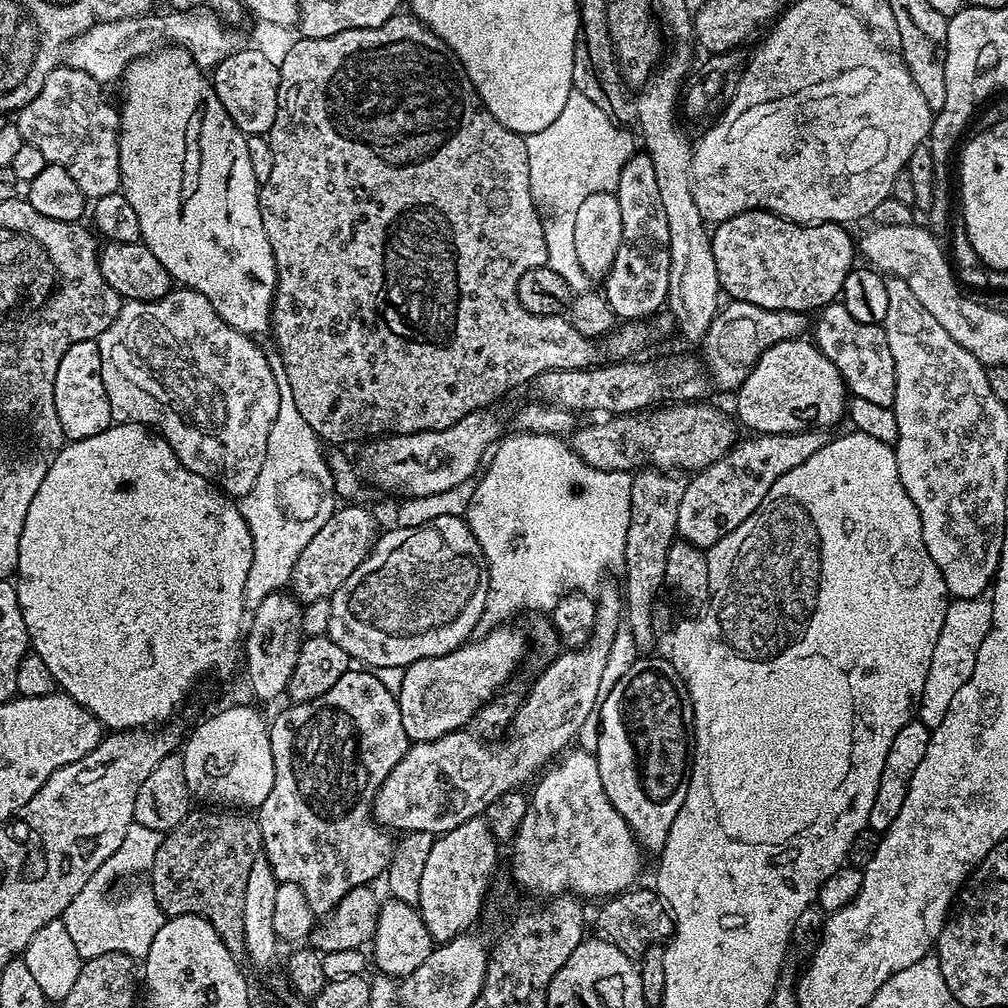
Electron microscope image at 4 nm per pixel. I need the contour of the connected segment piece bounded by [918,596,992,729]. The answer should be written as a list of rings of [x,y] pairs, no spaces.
[[[975,596],[965,600],[953,599],[949,603],[946,618],[942,618],[942,631],[938,634],[938,642],[934,642],[934,658],[930,658],[926,686],[918,701],[918,719],[928,728],[936,728],[938,722],[946,718],[946,710],[950,710],[954,694],[958,694],[958,690],[966,686],[970,674],[974,674],[974,662],[978,662],[978,646],[982,646],[982,638],[986,638],[991,625],[991,599]]]

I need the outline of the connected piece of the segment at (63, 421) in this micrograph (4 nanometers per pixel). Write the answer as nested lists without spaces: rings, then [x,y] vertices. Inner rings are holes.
[[[96,340],[74,342],[58,362],[58,378],[54,378],[54,406],[58,410],[58,422],[69,441],[94,438],[113,423],[110,414],[110,398],[106,398],[106,386],[102,386],[102,354]]]

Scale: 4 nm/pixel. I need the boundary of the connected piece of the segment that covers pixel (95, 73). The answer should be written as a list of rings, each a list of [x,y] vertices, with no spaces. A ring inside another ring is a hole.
[[[192,8],[190,11],[182,12],[172,10],[165,13],[147,12],[143,16],[96,24],[71,41],[65,49],[65,65],[86,72],[97,82],[106,86],[109,85],[108,82],[121,79],[125,69],[133,60],[149,55],[161,42],[169,42],[171,45],[186,48],[202,70],[216,67],[241,47],[242,41],[236,32],[238,30],[228,25],[208,8]]]

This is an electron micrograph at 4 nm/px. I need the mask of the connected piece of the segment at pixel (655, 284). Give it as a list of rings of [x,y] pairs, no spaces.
[[[637,151],[635,156],[628,159],[626,166],[622,166],[615,194],[618,210],[622,210],[622,242],[618,242],[614,266],[610,266],[602,281],[602,291],[621,321],[642,320],[665,307],[670,286],[670,225],[666,222],[666,209],[662,206],[658,181],[654,178],[654,162],[650,162],[647,152]]]

